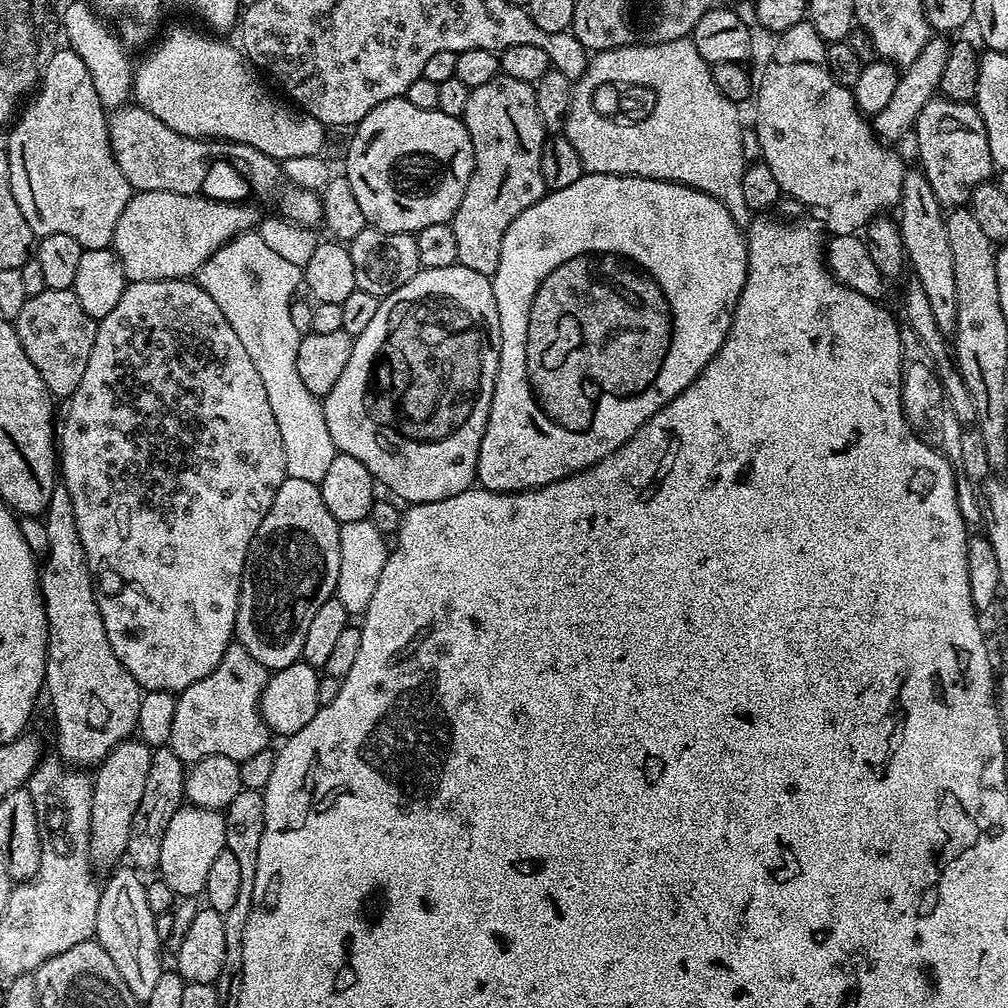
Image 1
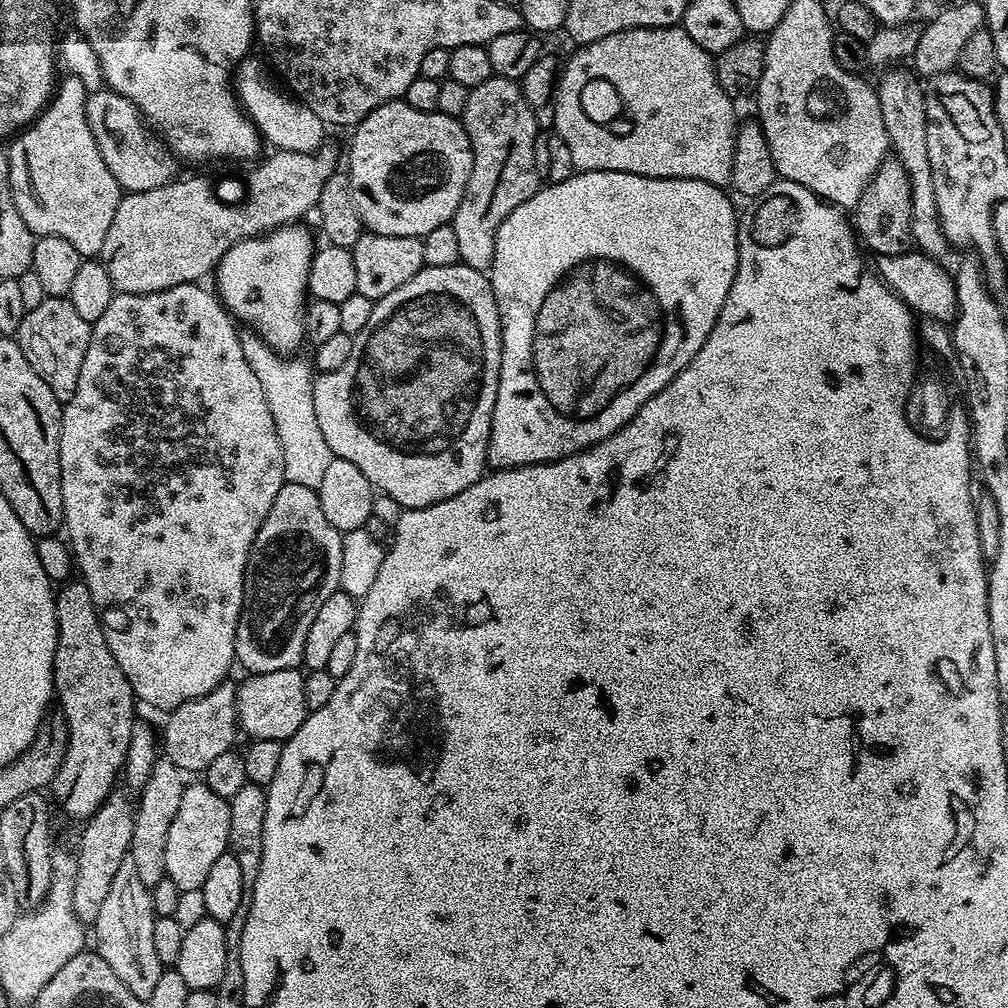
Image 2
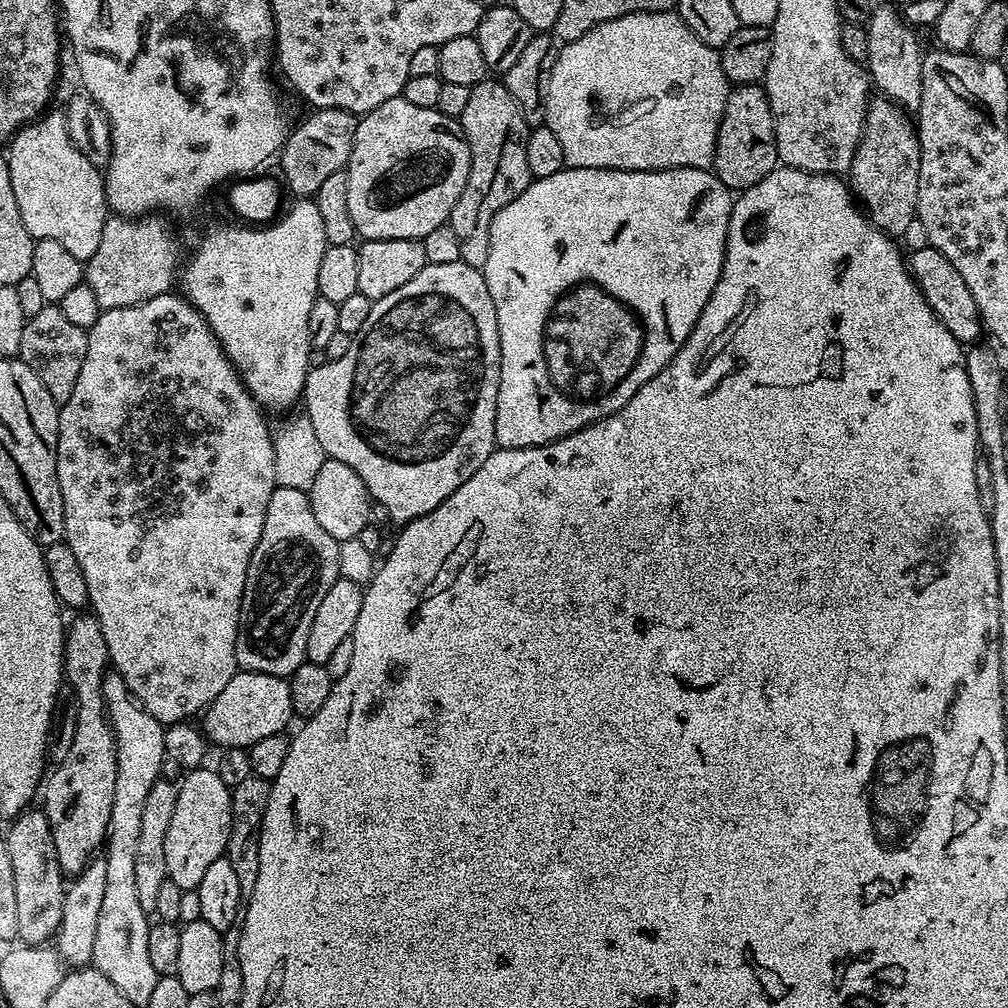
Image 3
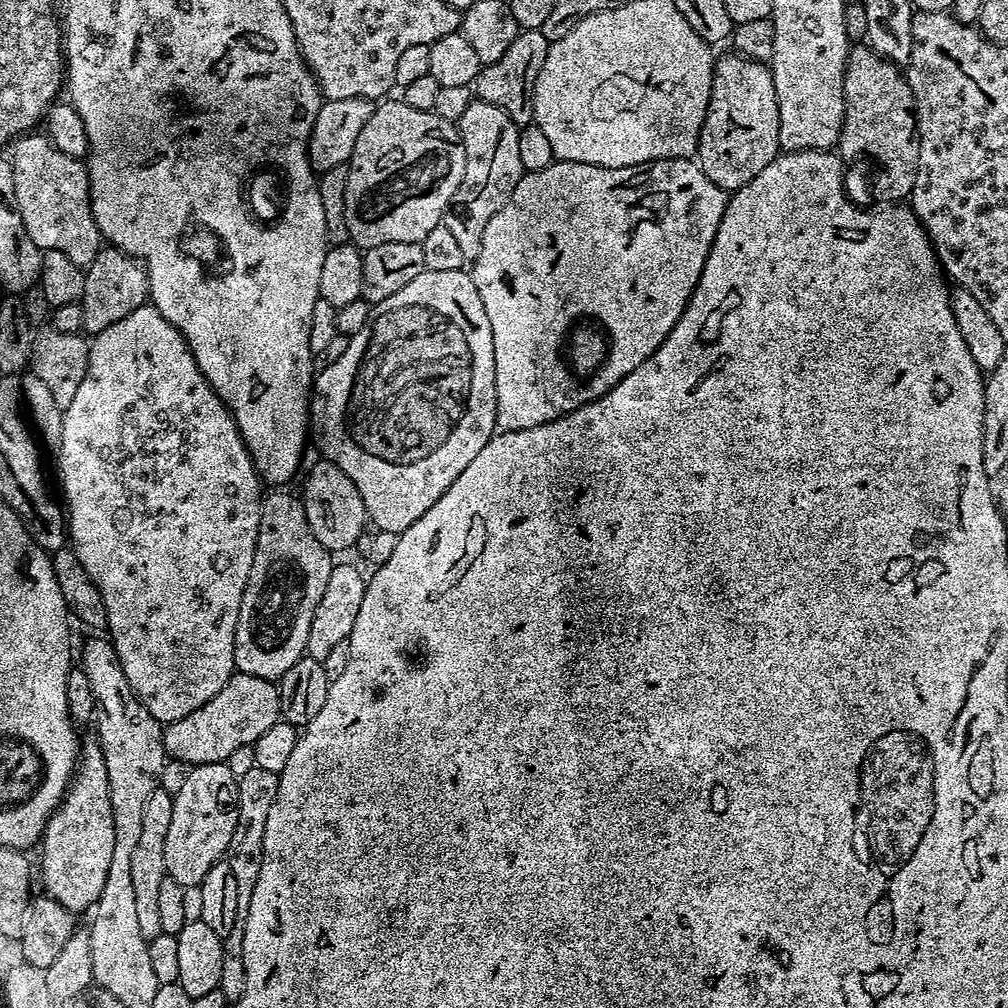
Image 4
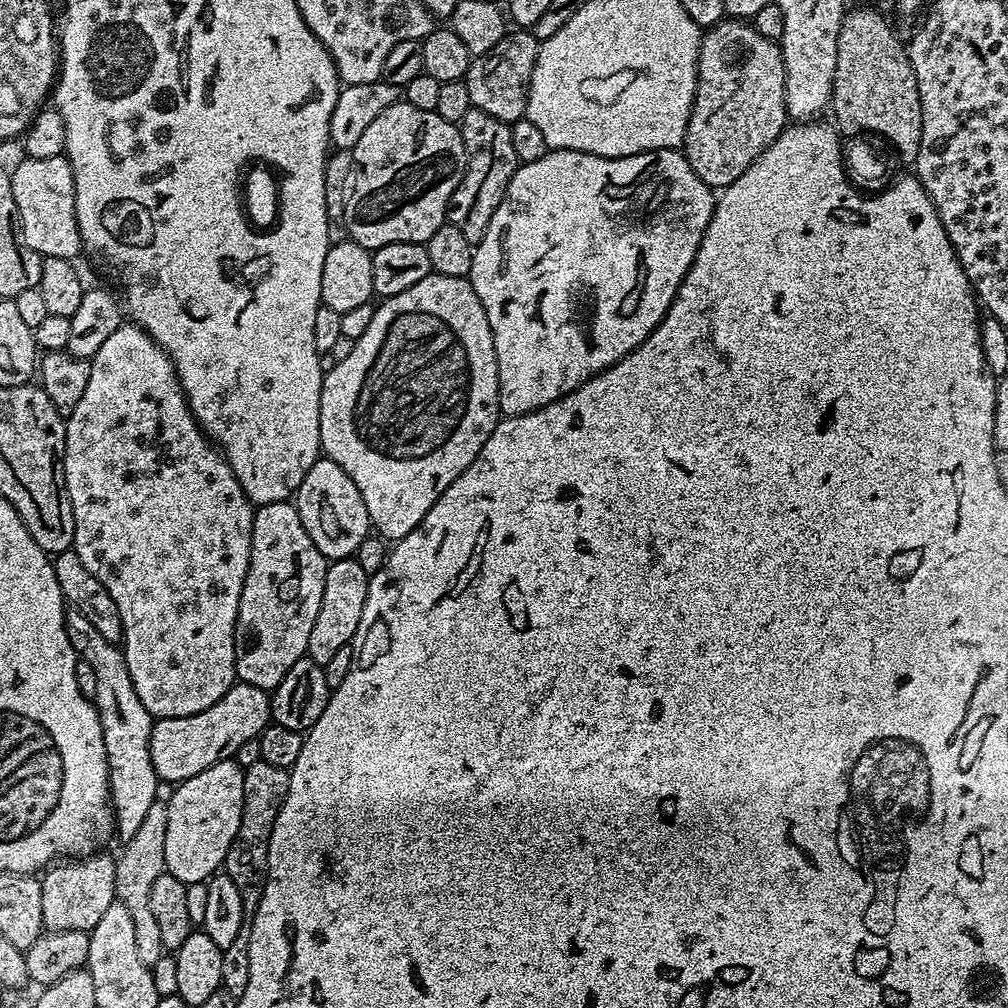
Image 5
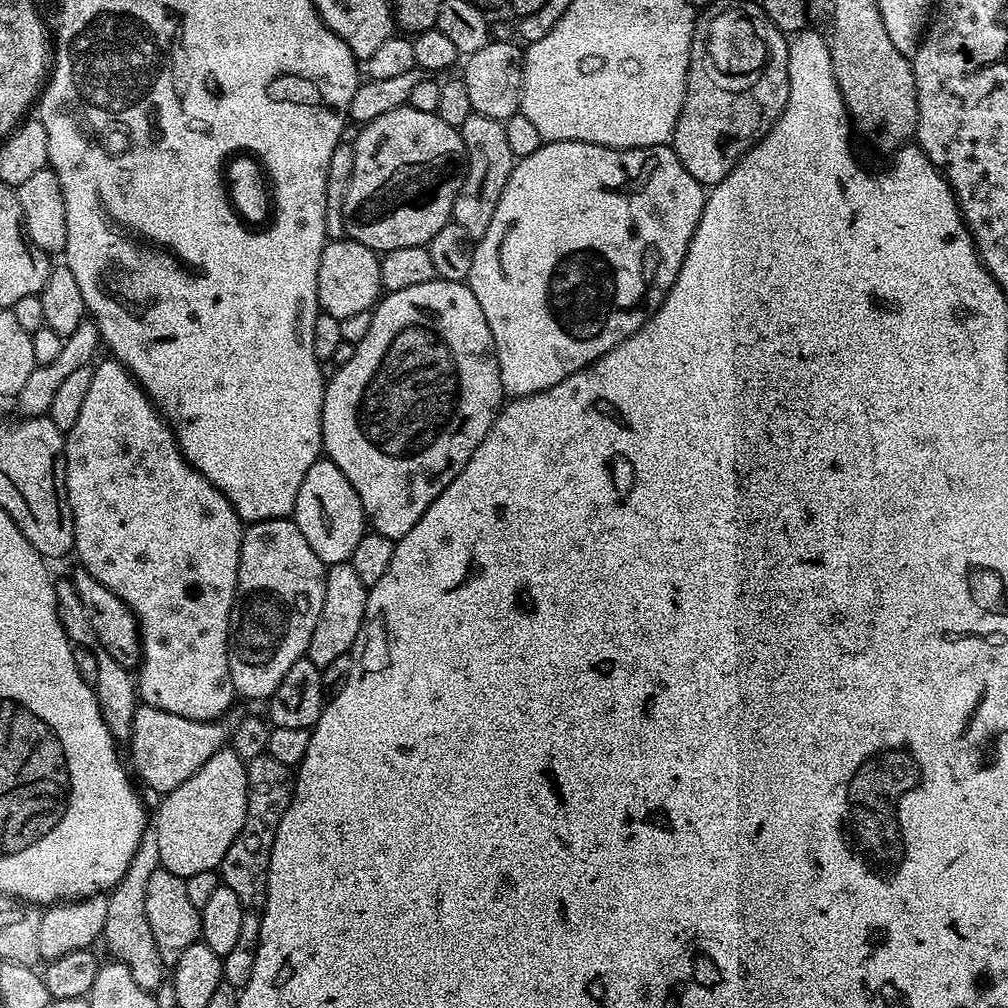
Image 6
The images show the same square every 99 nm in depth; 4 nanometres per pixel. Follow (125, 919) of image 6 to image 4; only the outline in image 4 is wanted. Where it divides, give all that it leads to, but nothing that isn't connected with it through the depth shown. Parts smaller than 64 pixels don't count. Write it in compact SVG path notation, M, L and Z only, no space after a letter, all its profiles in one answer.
M158 786L154 794L150 794L146 802L142 831L134 854L130 858L130 875L134 881L134 903L138 918L138 930L146 941L158 938L162 932L160 916L158 914L158 889L168 875L166 870L166 833L170 830L170 822L174 818L173 793L167 792L164 786Z

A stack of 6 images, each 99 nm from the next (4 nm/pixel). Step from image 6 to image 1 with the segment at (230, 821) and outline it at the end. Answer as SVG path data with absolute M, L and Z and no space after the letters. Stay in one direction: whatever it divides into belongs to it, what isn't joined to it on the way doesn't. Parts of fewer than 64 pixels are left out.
M185 803L170 818L170 826L166 826L166 838L162 838L162 858L158 869L159 879L165 880L170 890L180 898L196 898L201 895L206 886L206 878L210 874L210 865L218 854L225 852L226 822L223 815L215 808L199 808L193 804Z

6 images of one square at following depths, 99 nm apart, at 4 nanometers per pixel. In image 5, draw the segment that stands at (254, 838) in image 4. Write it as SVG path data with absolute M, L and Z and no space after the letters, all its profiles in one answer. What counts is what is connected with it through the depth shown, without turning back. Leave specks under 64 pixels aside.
M260 759L244 769L244 801L242 802L242 822L238 826L238 834L234 834L234 842L230 842L230 850L222 865L223 875L238 886L238 894L242 894L244 903L244 921L242 930L238 930L238 938L230 942L230 946L222 949L222 982L229 994L239 997L250 982L250 930L256 919L256 907L264 889L264 881L270 875L268 851L270 850L270 834L274 826L274 818L278 818L280 807L290 786L289 769L270 766L270 762Z

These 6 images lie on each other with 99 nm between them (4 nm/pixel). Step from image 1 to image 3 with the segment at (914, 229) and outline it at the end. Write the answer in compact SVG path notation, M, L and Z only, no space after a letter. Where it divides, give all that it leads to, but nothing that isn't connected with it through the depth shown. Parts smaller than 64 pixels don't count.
M873 7L872 17L868 19L869 56L866 71L881 97L900 105L905 110L919 109L922 102L922 62L924 52L920 40L911 24L903 19L899 11L892 8Z

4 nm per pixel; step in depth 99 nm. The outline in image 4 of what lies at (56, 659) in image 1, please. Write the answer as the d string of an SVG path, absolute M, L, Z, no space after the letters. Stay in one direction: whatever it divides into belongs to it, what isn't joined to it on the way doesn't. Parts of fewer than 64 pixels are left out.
M85 739L80 746L80 755L76 762L76 771L72 774L72 781L68 783L68 790L64 793L64 799L56 807L56 813L48 820L48 825L44 828L42 843L39 845L40 868L38 864L38 876L44 879L43 891L63 906L63 908L73 914L87 913L98 902L102 894L102 888L106 886L106 873L110 870L110 858L114 851L114 810L110 806L110 786L108 785L108 775L106 774L106 758L102 758L102 750L95 739Z

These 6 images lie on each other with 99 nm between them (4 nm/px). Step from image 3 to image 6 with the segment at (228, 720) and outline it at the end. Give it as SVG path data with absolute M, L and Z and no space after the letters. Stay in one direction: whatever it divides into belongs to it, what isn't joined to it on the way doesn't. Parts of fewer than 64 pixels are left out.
M141 703L134 714L130 737L130 768L135 779L141 785L144 783L146 787L160 792L159 794L174 791L182 786L182 782L186 782L186 778L193 776L219 748L225 747L230 732L222 725L220 720L191 720Z

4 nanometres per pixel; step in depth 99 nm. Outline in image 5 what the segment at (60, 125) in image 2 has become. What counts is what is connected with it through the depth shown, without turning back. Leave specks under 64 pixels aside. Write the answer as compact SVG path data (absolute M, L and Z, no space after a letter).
M55 156L54 158L24 158L17 168L11 169L12 189L14 190L14 206L20 238L30 250L34 250L42 258L66 258L75 261L76 255L81 255L82 245L78 234L78 218L74 210L74 176L70 170L70 162L67 156Z

